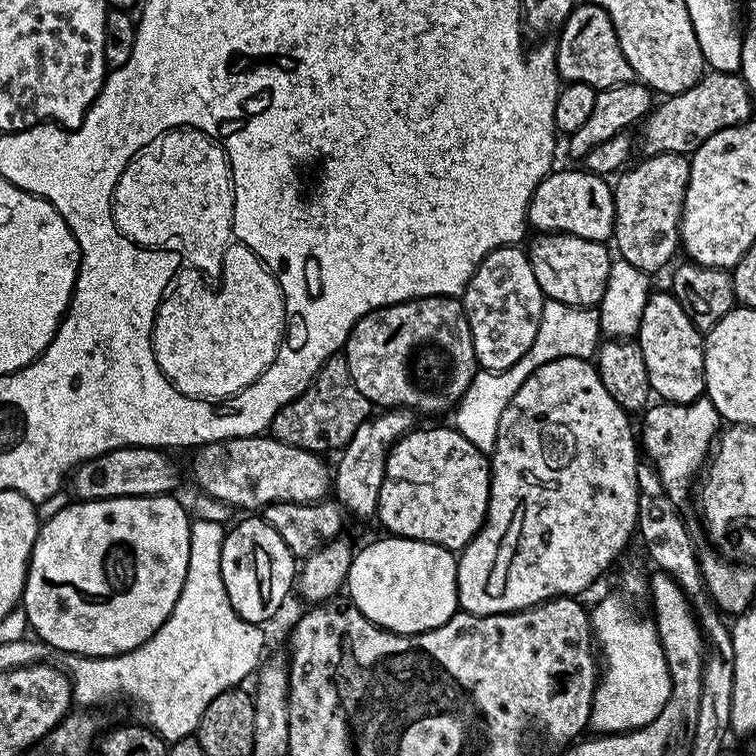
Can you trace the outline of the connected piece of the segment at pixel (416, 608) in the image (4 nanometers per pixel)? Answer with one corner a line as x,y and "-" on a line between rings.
391,534
376,540
364,549
357,551
352,558
348,571
346,592
351,603
356,605
366,618
370,618
380,628
389,628
391,632
411,634
424,632
428,628
436,628
445,624
458,610
456,595
456,561
457,557
451,551
425,540
411,540
405,536

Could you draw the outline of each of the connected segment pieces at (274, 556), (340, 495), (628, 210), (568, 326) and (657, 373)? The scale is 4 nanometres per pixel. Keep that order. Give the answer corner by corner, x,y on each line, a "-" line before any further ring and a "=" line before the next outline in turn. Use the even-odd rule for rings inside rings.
262,518
244,520
233,528
227,529
222,546
222,582
226,582
226,594
234,606
234,610
243,620
251,624
267,625
267,620
279,610
288,596
288,591
293,591
294,581
298,576
298,564
292,551
282,542
278,530
274,530
=
384,410
379,414
381,416
373,415
364,420
362,426
354,430
354,438
350,438
350,442
339,453
340,461
337,462
336,468
334,464
334,500
345,513
351,515
353,512
356,516
376,516
386,474
388,449
414,428
413,413
407,410
=
663,152
657,156
644,156
641,161
641,164
633,163
627,170
621,171
615,181
614,218
616,221
612,240
614,248
616,244
615,251
619,259
630,262
630,266
638,266
638,270
655,274
659,268
667,269
673,263
672,255
680,248
680,219
686,198
686,186
690,178
689,157
678,152
=
545,303
542,310
542,318
538,326
538,334
534,338
534,346
501,372
477,371
476,376
470,382
466,394
456,404
454,409
454,427
456,431
482,453
491,454
496,451
498,442
498,422
502,422
502,414
506,406
510,406
510,398
518,394
518,386
534,374
546,362
554,362
558,358
578,358
588,360
595,357
596,349
601,343
600,314
596,308
575,308
569,304
=
653,291
649,295
646,310
642,310
638,343
642,350
642,358
646,358
646,374
650,374
650,386
661,401
669,404
689,404
705,395
704,336
696,329
694,322
690,322
690,318
686,318
686,310
682,310
682,306
678,306
671,291

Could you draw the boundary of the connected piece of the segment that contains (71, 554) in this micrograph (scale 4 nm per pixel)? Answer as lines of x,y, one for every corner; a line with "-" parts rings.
169,494
166,496
123,496
122,498
114,498
113,500
81,500
79,502
71,502
65,508
60,508
47,521
41,523
40,533
36,535
36,541
32,547
32,556
28,560
28,576
24,579
24,594
22,597
22,607
24,613
28,616
28,623
33,633
37,632
39,639
43,641
49,649
57,648
60,654
71,654
74,656
121,656
130,650
134,650
138,646
142,646
142,642
146,642
156,633
162,626
162,622
166,622
166,618
170,618
170,610
174,610
174,602
178,602
178,598
182,594
182,586
186,582
186,566
190,562
190,526
192,520
188,512
182,505
176,501
175,495

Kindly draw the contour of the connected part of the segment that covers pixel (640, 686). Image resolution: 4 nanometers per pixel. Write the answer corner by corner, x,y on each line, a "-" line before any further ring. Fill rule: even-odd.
604,596
591,609
592,630
595,641
604,650
602,652
602,673
596,683
595,700
590,714
590,728
596,734
615,734
617,732
633,732
648,725
650,712
644,705
644,668
667,669
668,663
660,645
660,638
656,634
655,623
651,619
640,620
640,616
623,600
625,597

